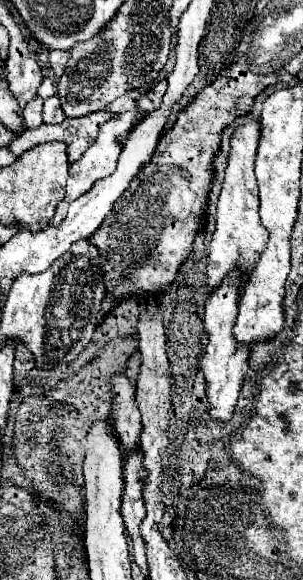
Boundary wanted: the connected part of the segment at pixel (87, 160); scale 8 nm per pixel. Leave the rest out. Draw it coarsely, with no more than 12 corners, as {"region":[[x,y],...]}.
{"region":[[136,111],[100,127],[98,139],[70,165],[66,197],[50,225],[60,225],[66,205],[116,169]]}

